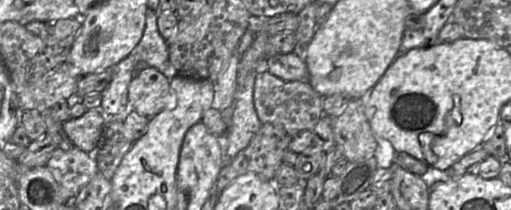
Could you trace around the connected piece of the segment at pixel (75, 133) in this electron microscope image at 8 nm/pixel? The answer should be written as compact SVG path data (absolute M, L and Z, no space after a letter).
M89 109L81 117L67 120L62 126L75 147L94 152L103 132L103 122L100 109Z

